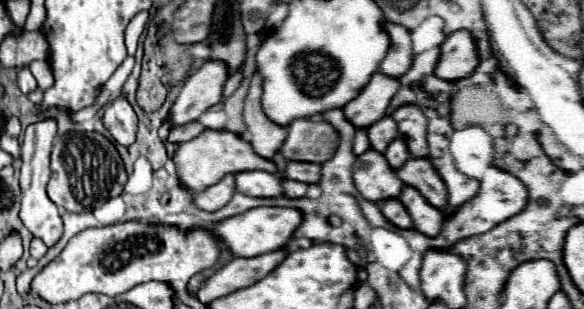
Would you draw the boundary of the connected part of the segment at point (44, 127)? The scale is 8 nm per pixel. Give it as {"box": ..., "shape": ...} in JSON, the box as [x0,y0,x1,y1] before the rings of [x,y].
{"box":[21,119,63,247],"shape":[[[41,119],[33,125],[27,127],[25,131],[25,141],[21,145],[21,159],[23,159],[23,167],[21,167],[21,219],[25,223],[25,227],[39,239],[45,241],[47,247],[55,245],[63,233],[63,221],[61,215],[55,207],[55,203],[47,197],[47,181],[49,181],[49,155],[51,155],[51,145],[53,139],[57,135],[57,125],[53,119]]]}

